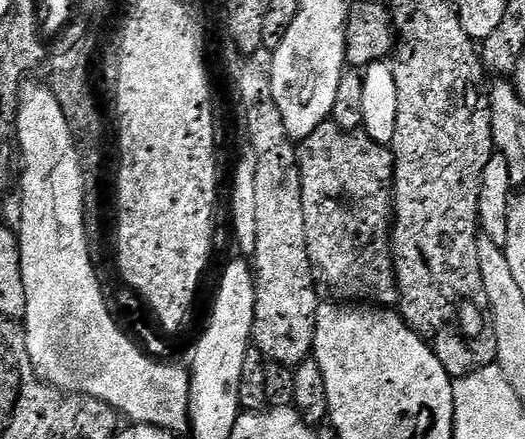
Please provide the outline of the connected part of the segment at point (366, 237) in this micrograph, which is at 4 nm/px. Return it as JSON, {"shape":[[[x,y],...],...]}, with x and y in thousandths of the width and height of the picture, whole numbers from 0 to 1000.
{"shape":[[[625,278],[604,287],[596,305],[568,321],[570,394],[573,396],[573,460],[581,478],[581,542],[592,590],[592,617],[600,624],[600,645],[617,667],[625,665],[638,688],[690,688],[699,697],[752,697],[760,688],[760,656],[752,647],[752,597],[745,590],[745,524],[749,517],[749,458],[752,453],[752,353],[733,328],[710,323],[699,303],[682,296],[653,296],[638,280]]]}

